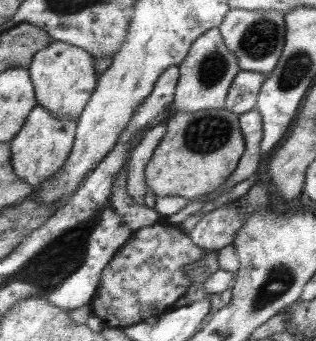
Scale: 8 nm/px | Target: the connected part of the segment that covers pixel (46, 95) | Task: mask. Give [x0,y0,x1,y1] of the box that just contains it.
[30,40,100,119]

